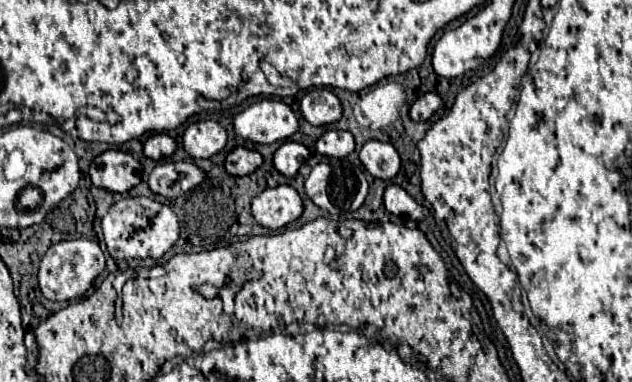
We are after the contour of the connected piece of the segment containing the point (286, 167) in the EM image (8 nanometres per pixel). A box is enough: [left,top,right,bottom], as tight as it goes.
[274,142,308,176]

